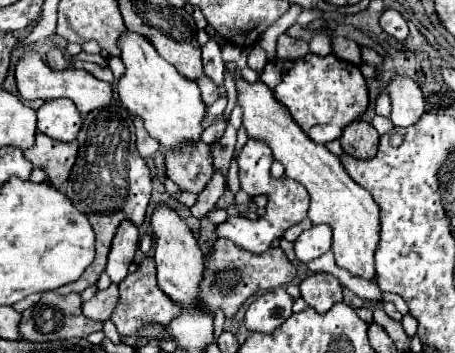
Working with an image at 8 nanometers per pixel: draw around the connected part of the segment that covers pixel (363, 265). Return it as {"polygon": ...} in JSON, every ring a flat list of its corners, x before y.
{"polygon":[[236,80,236,86,238,104,244,110,242,124,246,126,248,136,264,140,272,148,274,158,284,164,286,176,300,182,308,190,308,218,312,220,312,224,328,224,332,228,332,252,336,256,336,264,348,270,352,276,374,280,374,252,380,242,380,208,374,198,348,176,338,156,334,156,326,146,312,142,302,132,302,128,292,120,292,116,284,112,286,108,278,106,278,100,266,84,248,84,246,80]]}

